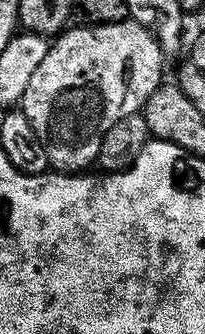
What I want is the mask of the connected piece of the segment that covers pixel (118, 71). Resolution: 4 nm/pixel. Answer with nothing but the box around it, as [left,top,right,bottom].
[20,22,164,174]

